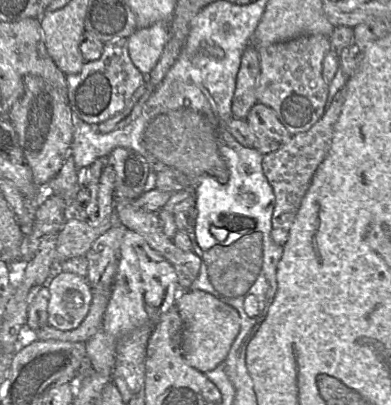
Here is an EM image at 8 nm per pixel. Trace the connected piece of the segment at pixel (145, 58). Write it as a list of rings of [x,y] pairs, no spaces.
[[[156,22],[146,28],[137,28],[128,40],[129,56],[144,75],[156,66],[169,39],[170,23]]]

